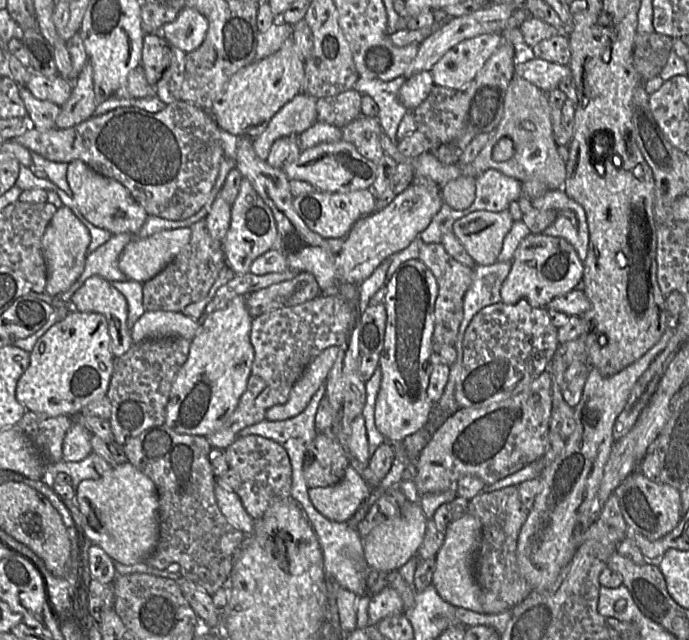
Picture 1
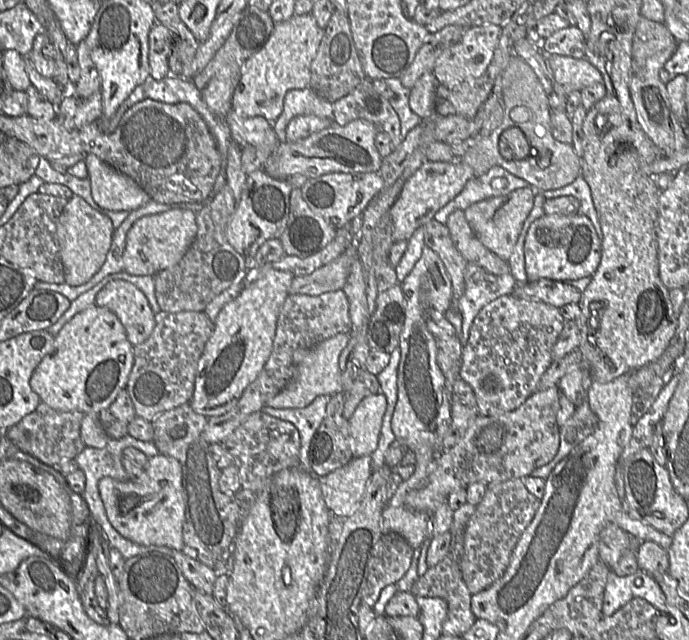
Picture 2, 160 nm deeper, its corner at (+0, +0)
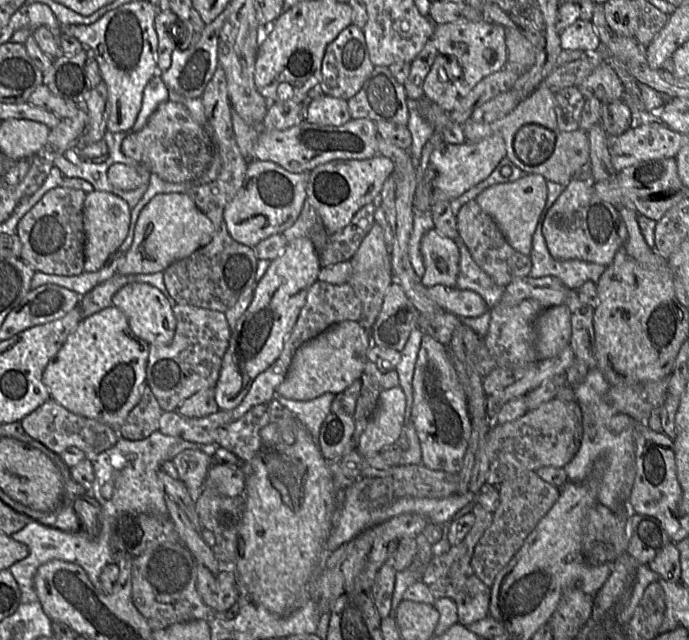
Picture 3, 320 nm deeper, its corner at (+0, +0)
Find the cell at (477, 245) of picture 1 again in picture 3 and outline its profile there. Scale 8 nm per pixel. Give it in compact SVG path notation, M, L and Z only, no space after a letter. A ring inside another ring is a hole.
M525 174L516 181L492 185L477 195L475 201L497 224L509 245L529 256L532 237L547 199L547 180L539 174Z

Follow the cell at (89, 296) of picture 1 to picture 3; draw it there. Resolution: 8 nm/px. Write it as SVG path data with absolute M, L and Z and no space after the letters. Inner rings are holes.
M131 282L113 295L112 303L126 315L129 327L137 337L149 344L168 345L173 340L176 318L168 298L158 288L145 282Z

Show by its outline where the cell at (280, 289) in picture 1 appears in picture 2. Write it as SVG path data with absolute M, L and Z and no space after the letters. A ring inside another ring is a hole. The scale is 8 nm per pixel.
M352 241L348 249L336 260L316 269L311 274L294 277L289 288L289 295L319 296L342 290L356 258L356 242Z

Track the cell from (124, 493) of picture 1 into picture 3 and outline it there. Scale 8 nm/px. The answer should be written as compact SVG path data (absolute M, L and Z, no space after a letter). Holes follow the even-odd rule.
M186 449L177 454L171 462L177 470L178 479L186 485L191 497L196 501L207 471L215 463L213 455L200 449Z

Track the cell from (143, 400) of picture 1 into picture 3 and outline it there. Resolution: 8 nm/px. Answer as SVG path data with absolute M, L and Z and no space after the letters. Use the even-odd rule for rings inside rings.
M168 299L177 322L174 337L168 345L150 344L146 365L147 388L152 391L164 412L176 410L193 394L215 386L232 332L224 312Z

